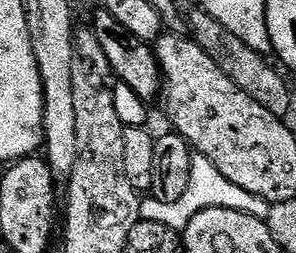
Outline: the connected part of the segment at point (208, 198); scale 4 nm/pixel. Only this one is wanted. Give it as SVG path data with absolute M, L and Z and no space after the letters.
M196 153L192 157L190 181L186 185L186 193L182 193L182 197L178 197L178 201L173 203L163 203L151 197L141 198L140 218L149 225L169 227L174 233L180 233L199 211L206 209L234 209L255 219L267 220L270 205L262 197L254 193L246 193L246 189L234 185L234 181L222 177L219 169L205 155Z

